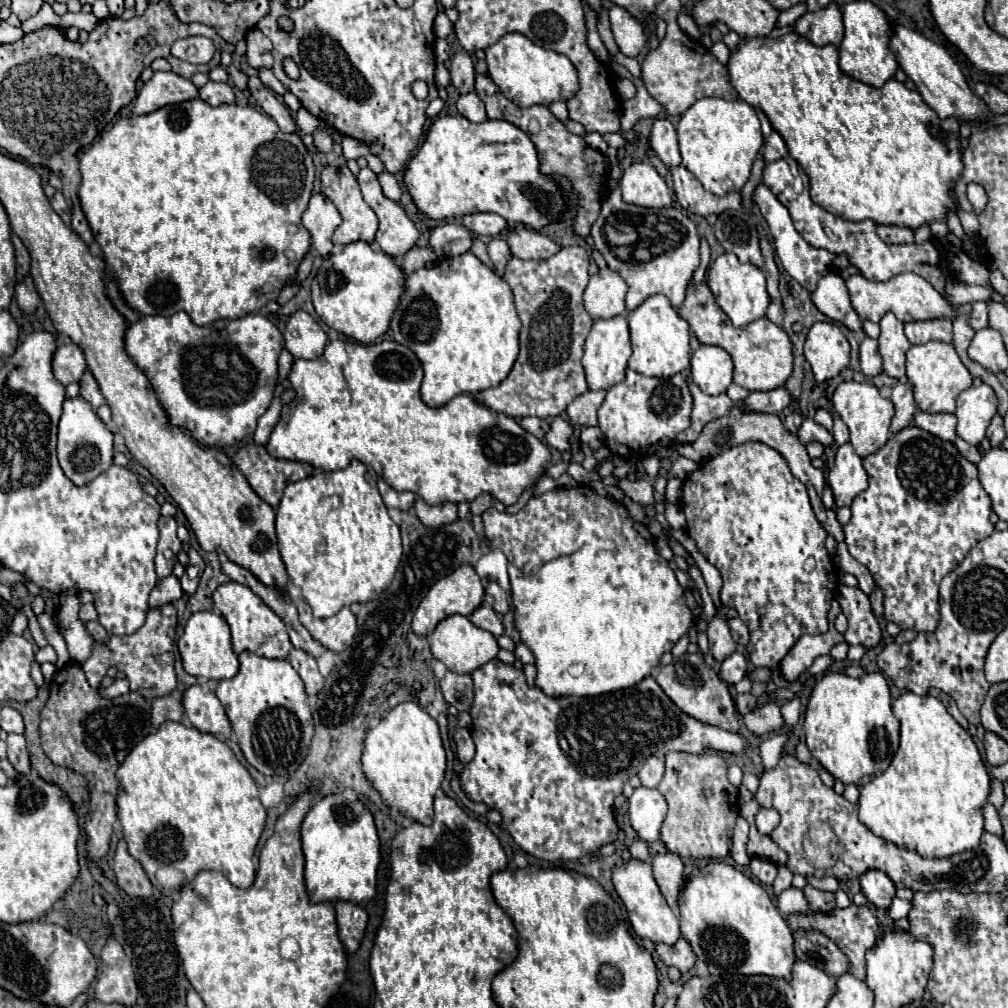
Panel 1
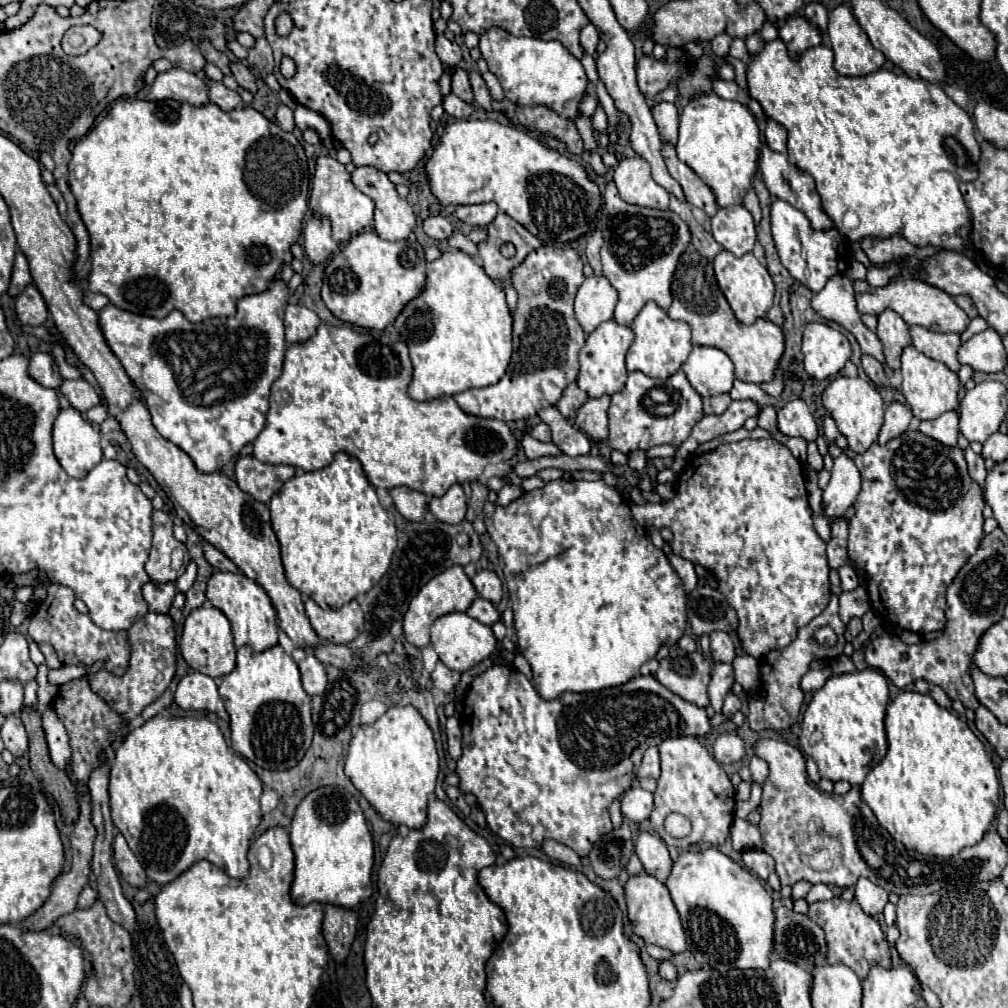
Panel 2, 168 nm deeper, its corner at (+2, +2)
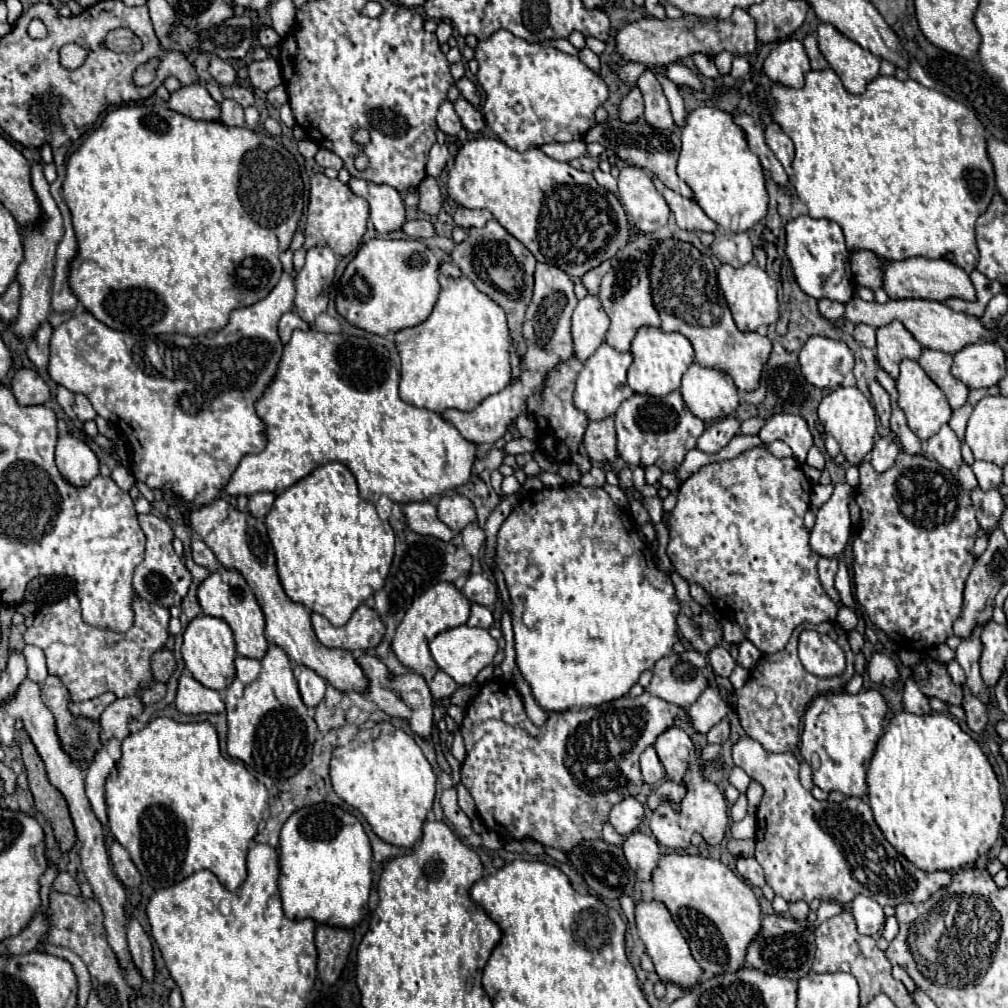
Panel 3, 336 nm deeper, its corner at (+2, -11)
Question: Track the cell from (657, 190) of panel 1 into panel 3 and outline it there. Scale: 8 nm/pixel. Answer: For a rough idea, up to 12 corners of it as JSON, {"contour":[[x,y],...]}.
{"contour":[[644,169],[620,171],[618,197],[640,231],[668,223],[670,207]]}

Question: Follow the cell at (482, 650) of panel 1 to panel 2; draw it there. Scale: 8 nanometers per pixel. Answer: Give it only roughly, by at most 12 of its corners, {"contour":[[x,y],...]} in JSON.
{"contour":[[452,612],[430,626],[438,658],[466,672],[496,650],[490,626]]}

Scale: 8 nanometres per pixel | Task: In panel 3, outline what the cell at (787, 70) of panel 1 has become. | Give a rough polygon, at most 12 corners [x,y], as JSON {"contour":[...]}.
{"contour":[[914,79],[772,83],[792,185],[848,251],[966,273],[986,129]]}

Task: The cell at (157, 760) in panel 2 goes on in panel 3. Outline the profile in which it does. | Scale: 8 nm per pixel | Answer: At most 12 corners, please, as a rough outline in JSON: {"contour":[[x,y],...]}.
{"contour":[[210,723],[122,741],[108,821],[142,879],[228,891],[268,791]]}

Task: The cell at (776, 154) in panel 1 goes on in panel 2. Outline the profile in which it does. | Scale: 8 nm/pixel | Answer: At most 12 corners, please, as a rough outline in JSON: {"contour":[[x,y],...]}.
{"contour":[[770,118],[764,130],[766,144],[786,154],[788,132]]}

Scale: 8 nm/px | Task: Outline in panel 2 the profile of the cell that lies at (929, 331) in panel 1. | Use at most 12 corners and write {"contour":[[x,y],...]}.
{"contour":[[912,326],[912,344],[922,354],[960,370],[958,334]]}

